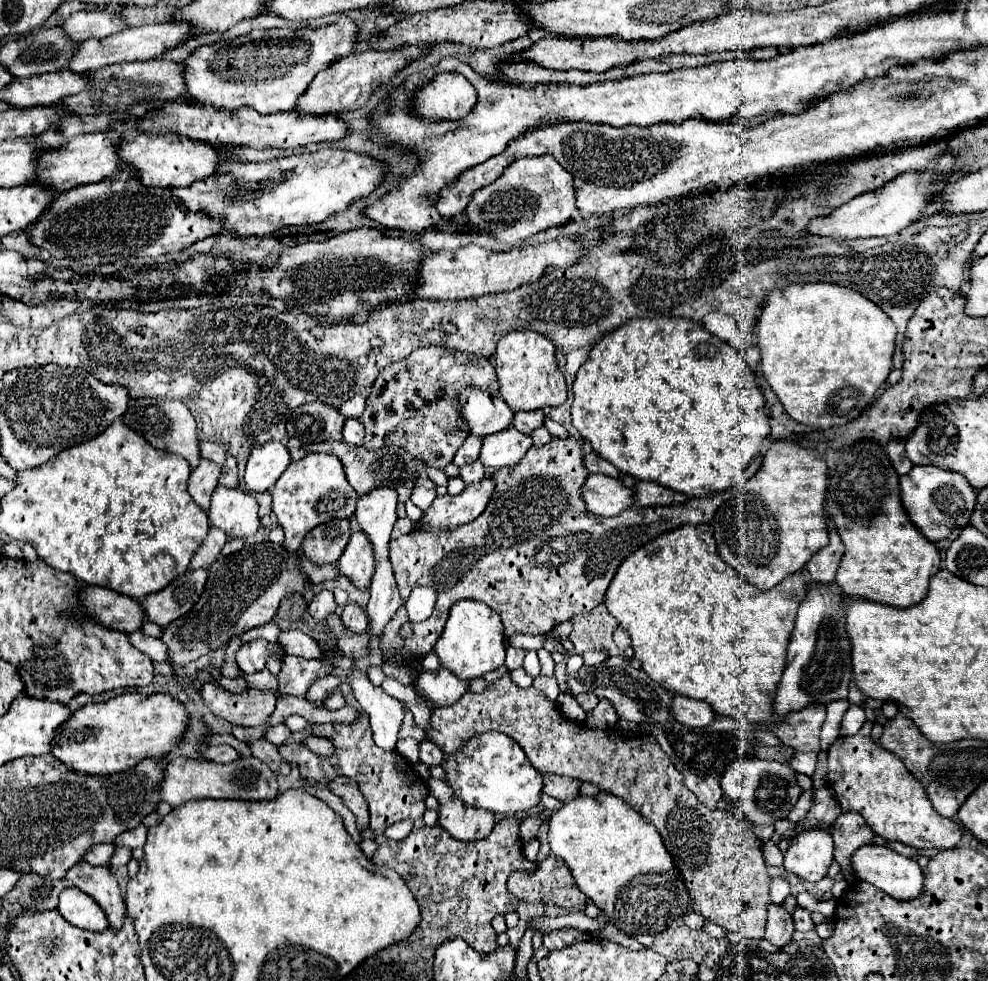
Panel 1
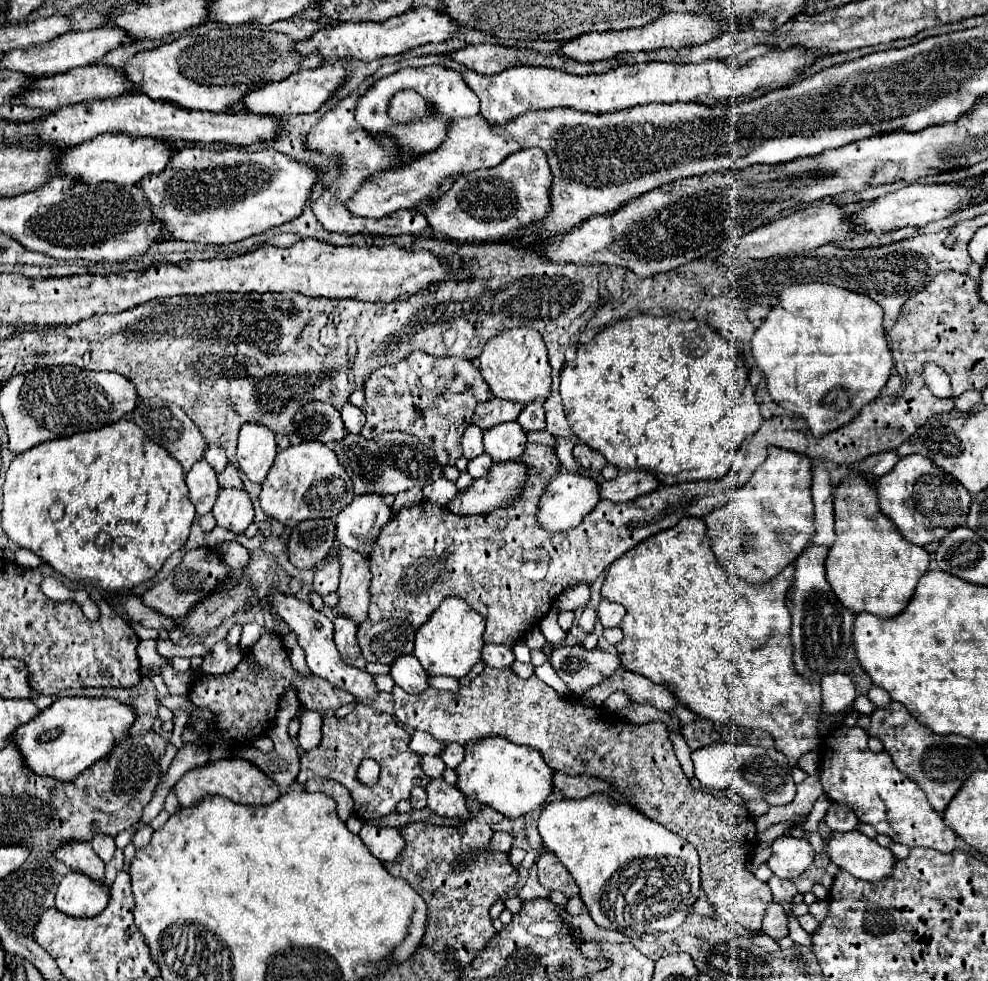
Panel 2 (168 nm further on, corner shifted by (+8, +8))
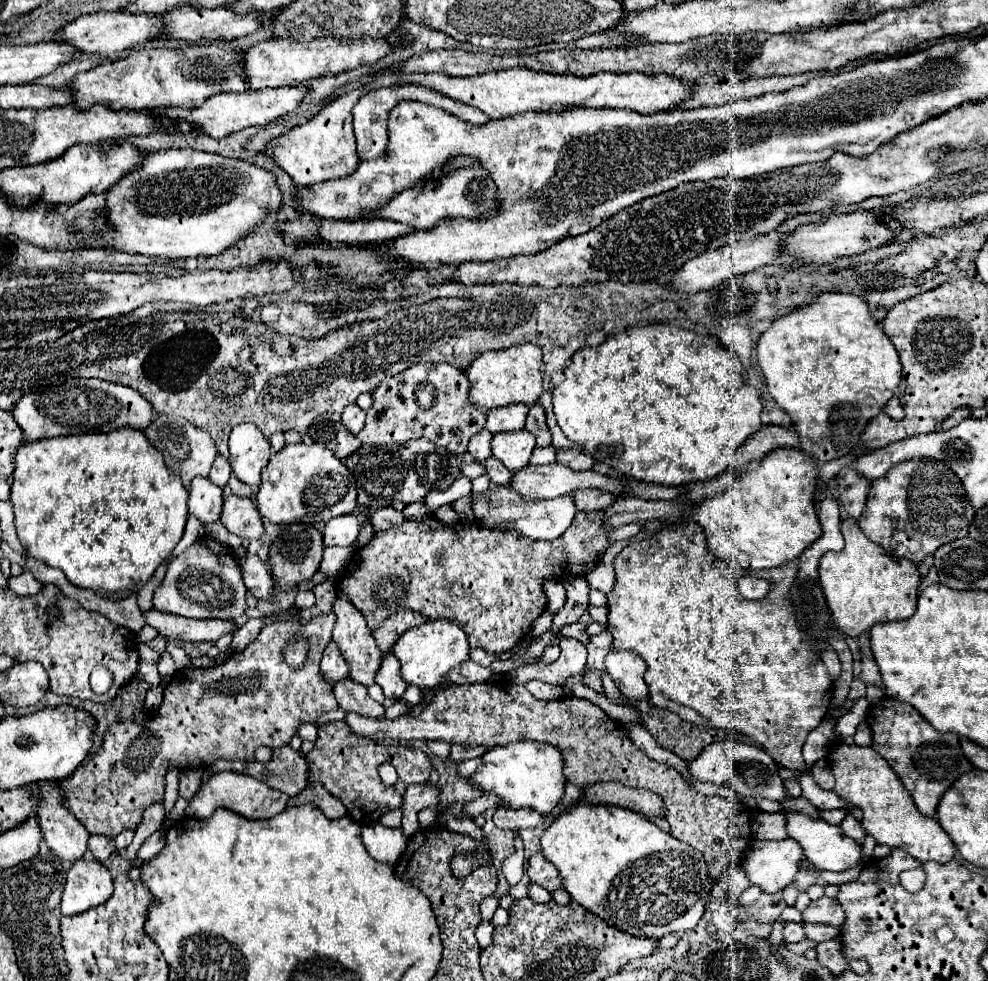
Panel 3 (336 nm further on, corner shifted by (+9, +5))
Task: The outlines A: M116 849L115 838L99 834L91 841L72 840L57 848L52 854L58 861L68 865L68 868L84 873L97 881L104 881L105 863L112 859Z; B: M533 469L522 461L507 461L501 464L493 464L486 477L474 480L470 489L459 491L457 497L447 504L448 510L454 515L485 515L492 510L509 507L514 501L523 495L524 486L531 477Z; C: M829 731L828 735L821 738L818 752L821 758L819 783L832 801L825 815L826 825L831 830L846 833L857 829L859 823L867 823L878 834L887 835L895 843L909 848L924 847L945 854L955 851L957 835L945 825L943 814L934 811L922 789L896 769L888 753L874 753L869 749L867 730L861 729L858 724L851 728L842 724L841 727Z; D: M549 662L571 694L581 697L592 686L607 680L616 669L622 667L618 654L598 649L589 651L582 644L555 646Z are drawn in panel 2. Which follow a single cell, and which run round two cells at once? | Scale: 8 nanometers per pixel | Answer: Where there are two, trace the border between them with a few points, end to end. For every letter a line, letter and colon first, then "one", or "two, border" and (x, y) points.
A: two, border (91, 841), (90, 844), (93, 851), (104, 864)
B: one
C: two, border (832, 802), (845, 804), (855, 814), (859, 822)
D: one

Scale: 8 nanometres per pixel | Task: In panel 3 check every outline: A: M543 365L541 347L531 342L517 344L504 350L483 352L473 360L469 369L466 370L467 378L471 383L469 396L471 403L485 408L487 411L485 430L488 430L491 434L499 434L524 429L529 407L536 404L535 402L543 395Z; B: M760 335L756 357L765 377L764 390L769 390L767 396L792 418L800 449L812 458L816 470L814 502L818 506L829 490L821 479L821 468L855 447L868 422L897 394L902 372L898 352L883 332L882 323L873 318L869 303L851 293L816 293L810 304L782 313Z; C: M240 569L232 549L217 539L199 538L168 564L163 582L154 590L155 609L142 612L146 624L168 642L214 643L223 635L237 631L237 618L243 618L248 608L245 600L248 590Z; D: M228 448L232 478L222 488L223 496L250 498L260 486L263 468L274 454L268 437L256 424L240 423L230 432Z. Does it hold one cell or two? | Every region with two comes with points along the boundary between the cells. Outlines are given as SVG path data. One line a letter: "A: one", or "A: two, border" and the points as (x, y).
A: two, border (529, 406), (520, 402), (509, 403), (493, 407), (487, 411)
B: one
C: two, border (154, 609), (185, 617), (231, 619), (236, 622)
D: two, border (232, 475), (234, 474), (254, 490)

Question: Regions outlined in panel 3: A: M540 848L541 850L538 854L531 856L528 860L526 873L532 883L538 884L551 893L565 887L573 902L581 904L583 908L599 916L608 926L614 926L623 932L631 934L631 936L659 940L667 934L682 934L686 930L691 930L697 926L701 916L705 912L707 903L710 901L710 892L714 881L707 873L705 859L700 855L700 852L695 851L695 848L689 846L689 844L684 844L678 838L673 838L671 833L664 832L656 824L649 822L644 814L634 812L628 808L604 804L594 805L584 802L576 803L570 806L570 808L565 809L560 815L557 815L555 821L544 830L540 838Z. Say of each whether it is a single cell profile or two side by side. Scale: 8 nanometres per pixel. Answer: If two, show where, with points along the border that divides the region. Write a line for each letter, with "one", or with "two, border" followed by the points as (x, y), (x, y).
A: two, border (540, 850), (542, 855), (557, 870), (563, 887)

